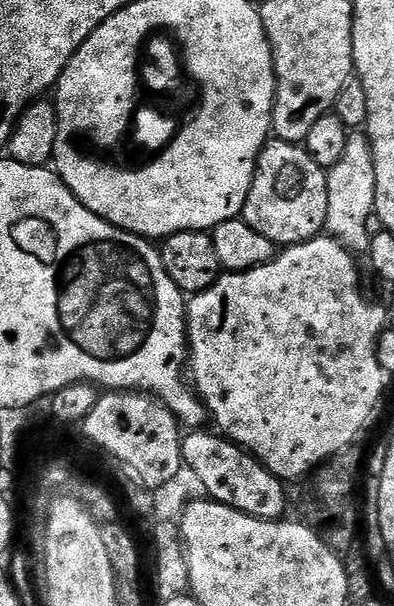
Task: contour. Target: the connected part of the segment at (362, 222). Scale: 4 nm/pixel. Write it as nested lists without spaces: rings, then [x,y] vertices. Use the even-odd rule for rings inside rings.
[[[352,131],[349,135],[348,144],[344,149],[343,158],[336,163],[336,167],[332,167],[328,170],[326,175],[326,182],[328,183],[328,219],[326,220],[325,232],[329,236],[333,237],[335,241],[338,241],[342,246],[355,255],[365,254],[370,248],[370,239],[372,236],[372,228],[370,229],[370,221],[372,225],[372,218],[375,216],[374,204],[376,203],[376,163],[372,159],[369,137],[366,136],[365,132]]]

